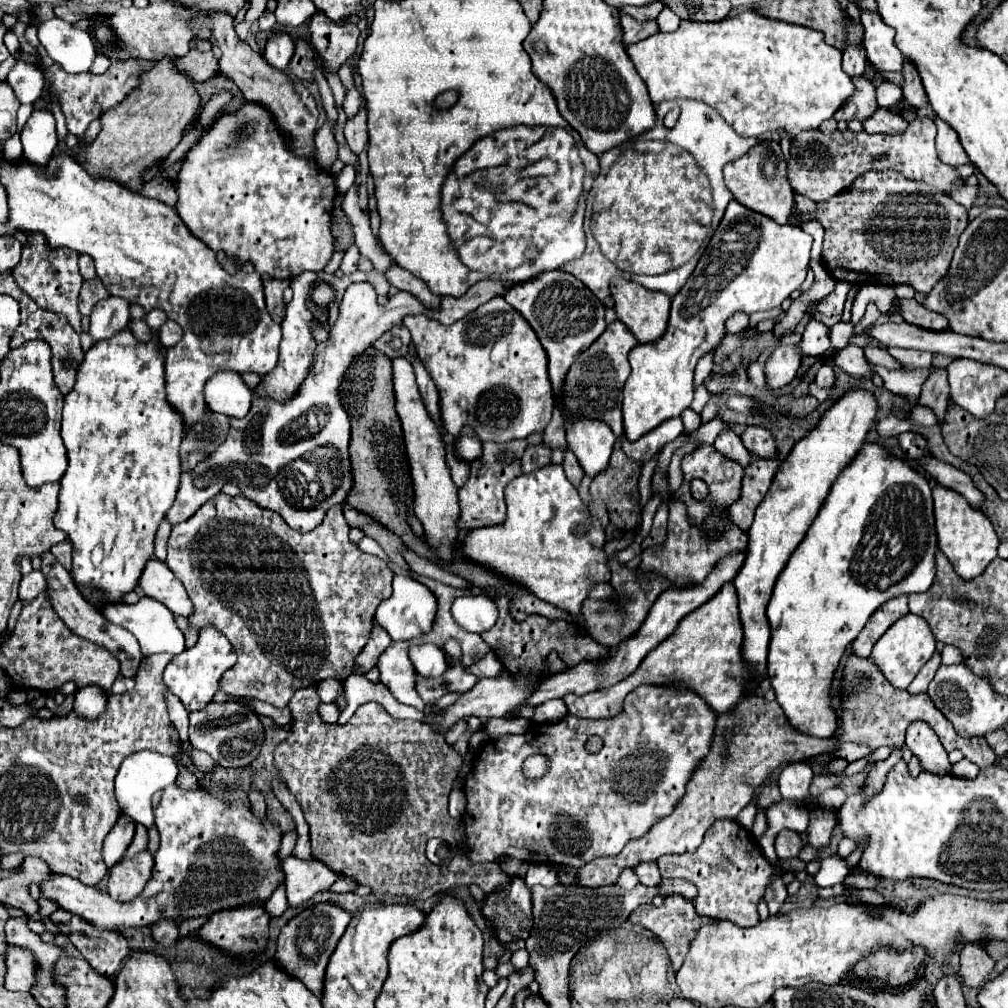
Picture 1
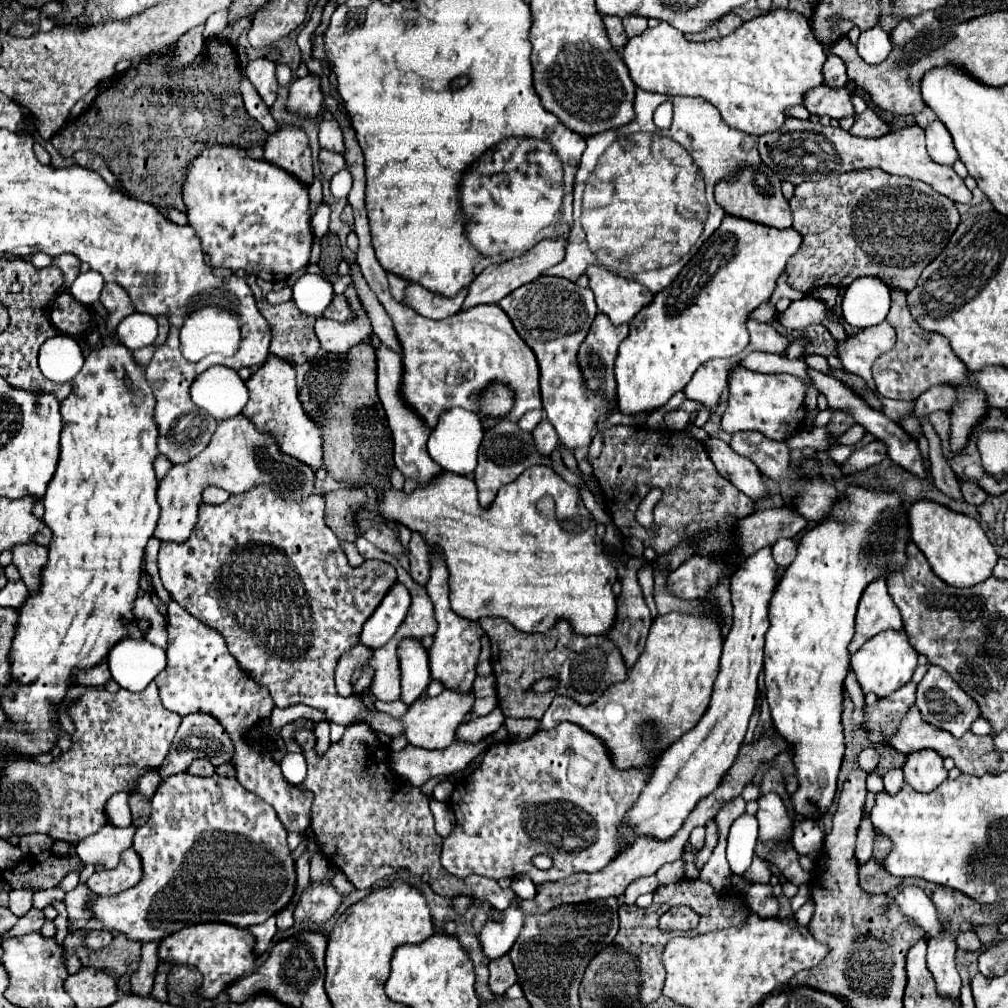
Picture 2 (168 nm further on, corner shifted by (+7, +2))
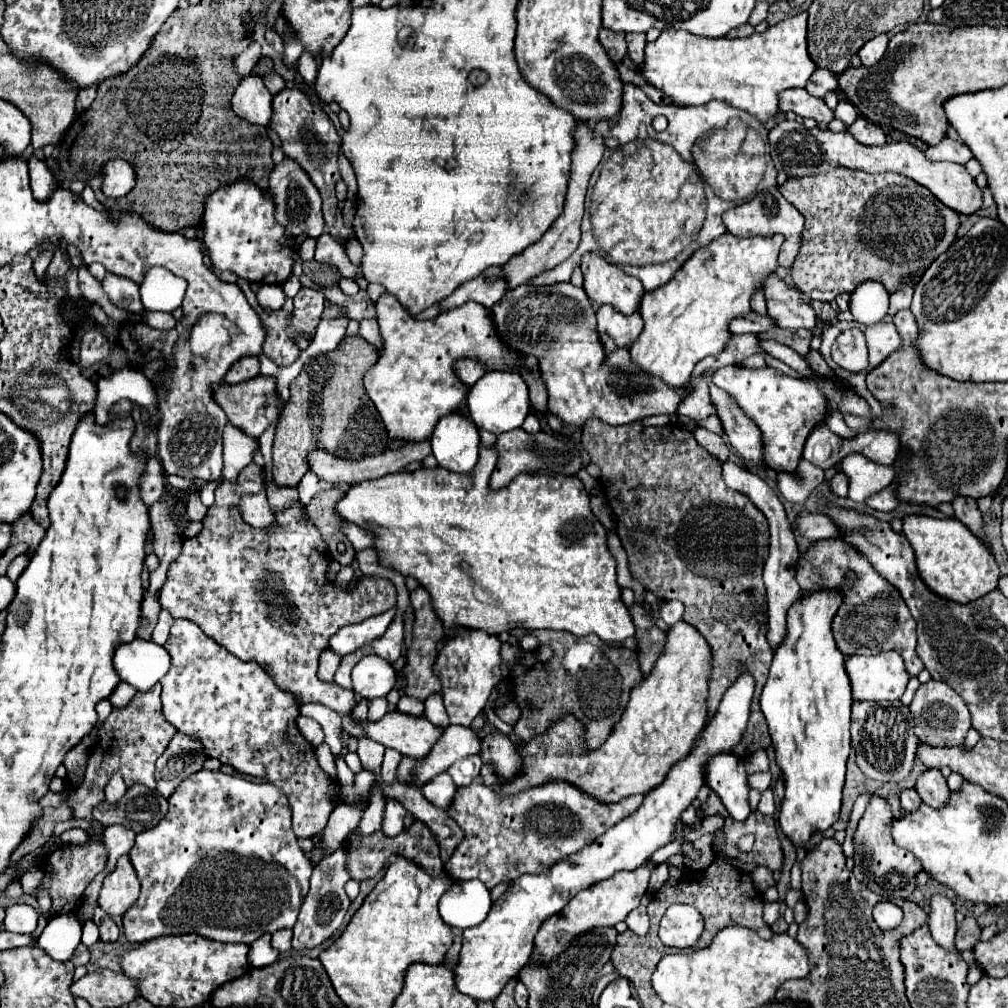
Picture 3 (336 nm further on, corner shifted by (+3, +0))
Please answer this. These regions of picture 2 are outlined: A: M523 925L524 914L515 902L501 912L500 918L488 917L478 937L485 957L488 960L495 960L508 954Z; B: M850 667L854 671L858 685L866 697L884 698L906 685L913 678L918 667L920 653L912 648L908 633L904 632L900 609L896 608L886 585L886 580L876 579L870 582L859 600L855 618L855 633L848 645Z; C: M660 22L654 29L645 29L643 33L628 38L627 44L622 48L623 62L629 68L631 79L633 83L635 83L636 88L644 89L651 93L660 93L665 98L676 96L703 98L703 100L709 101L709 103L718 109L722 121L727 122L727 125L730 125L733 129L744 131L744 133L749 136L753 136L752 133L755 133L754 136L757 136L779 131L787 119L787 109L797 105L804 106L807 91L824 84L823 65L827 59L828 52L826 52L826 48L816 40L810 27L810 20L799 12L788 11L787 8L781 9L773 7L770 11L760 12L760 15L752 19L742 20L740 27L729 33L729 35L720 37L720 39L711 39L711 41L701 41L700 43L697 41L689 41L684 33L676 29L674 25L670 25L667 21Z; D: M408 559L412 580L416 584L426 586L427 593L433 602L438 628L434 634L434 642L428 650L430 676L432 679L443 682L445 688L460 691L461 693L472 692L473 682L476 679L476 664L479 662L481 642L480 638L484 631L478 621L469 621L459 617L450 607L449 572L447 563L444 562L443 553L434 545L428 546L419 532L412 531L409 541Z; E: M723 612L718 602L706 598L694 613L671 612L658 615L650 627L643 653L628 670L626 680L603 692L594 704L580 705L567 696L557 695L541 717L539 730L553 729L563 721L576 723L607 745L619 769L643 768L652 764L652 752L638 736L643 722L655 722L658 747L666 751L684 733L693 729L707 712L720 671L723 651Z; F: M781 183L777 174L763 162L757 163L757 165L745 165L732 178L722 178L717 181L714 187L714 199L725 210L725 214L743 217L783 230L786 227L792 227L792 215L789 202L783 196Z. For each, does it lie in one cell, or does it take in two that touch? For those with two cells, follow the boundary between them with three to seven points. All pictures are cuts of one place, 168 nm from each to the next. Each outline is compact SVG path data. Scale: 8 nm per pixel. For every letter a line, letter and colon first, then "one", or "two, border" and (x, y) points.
A: one
B: two, border (902, 628), (886, 628), (877, 632), (850, 656)
C: one
D: two, border (431, 547), (427, 553), (429, 578), (426, 585)
E: one
F: one

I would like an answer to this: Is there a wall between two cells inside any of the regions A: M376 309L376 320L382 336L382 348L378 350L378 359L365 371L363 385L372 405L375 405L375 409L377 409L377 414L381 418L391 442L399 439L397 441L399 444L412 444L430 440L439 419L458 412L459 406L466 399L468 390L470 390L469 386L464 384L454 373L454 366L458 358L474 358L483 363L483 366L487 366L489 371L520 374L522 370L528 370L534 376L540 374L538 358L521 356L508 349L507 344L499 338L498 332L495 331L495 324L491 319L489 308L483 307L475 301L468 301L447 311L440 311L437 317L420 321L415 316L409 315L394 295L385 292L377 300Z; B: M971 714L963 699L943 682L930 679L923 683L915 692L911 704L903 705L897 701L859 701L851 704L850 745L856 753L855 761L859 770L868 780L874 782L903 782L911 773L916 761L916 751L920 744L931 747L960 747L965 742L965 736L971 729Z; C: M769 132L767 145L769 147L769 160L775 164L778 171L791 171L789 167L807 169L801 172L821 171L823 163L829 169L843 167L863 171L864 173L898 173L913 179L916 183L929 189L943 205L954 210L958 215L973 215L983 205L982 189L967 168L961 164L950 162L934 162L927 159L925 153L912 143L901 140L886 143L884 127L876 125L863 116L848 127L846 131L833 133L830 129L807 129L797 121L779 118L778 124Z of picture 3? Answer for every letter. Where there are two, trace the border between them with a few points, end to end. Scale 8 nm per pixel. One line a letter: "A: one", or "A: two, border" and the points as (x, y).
A: one
B: two, border (908, 706), (913, 731), (919, 744)
C: two, border (846, 131), (862, 144), (886, 144)

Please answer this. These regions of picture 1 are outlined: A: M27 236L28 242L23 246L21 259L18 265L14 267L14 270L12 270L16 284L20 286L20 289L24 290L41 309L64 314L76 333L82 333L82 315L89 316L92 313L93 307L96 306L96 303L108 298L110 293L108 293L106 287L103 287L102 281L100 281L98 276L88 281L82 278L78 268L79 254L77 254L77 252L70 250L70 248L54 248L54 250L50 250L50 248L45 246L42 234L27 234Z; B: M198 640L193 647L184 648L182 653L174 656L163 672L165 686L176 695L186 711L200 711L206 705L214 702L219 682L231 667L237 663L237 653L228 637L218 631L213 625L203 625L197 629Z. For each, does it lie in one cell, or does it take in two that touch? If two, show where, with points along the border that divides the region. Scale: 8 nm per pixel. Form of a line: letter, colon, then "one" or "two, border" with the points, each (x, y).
A: two, border (85, 281), (80, 287), (77, 302), (78, 310), (82, 314)
B: one

